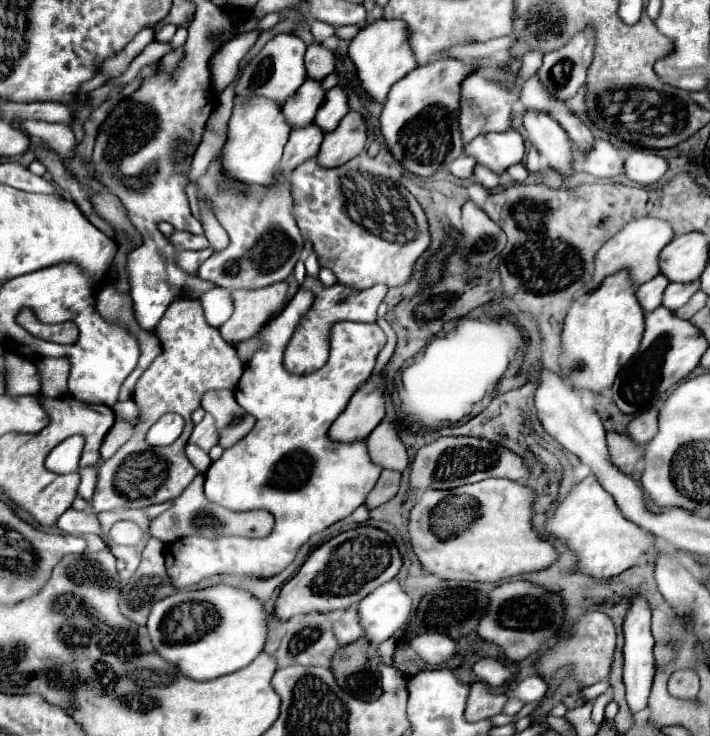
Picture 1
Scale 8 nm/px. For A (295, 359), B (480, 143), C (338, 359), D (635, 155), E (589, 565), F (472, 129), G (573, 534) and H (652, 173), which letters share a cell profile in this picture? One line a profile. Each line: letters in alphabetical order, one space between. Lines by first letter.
A
B
C
D H
E G
F

